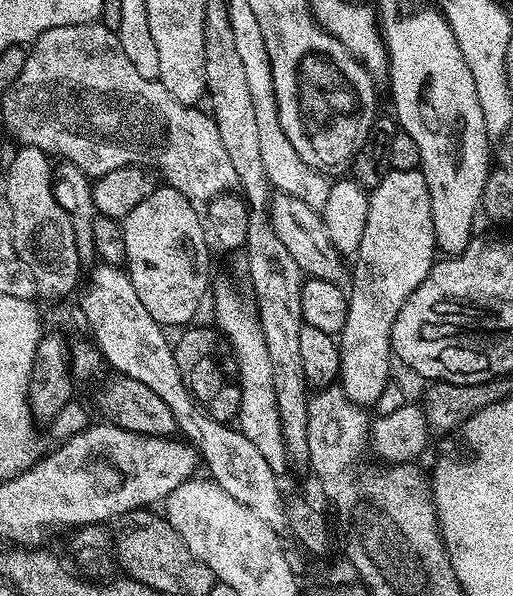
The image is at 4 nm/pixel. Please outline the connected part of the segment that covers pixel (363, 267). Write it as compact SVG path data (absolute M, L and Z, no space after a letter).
M421 168L412 171L390 169L368 194L370 202L363 238L360 239L358 252L352 257L354 278L350 281L350 289L348 285L346 318L342 324L342 332L336 337L340 351L340 371L337 380L344 395L348 395L352 403L363 407L374 407L380 399L380 393L392 379L390 336L392 327L396 323L396 315L400 315L400 307L408 299L408 295L412 295L412 291L416 291L420 283L424 283L428 271L434 266L436 246L432 227L432 199L428 199L428 183L424 179Z

